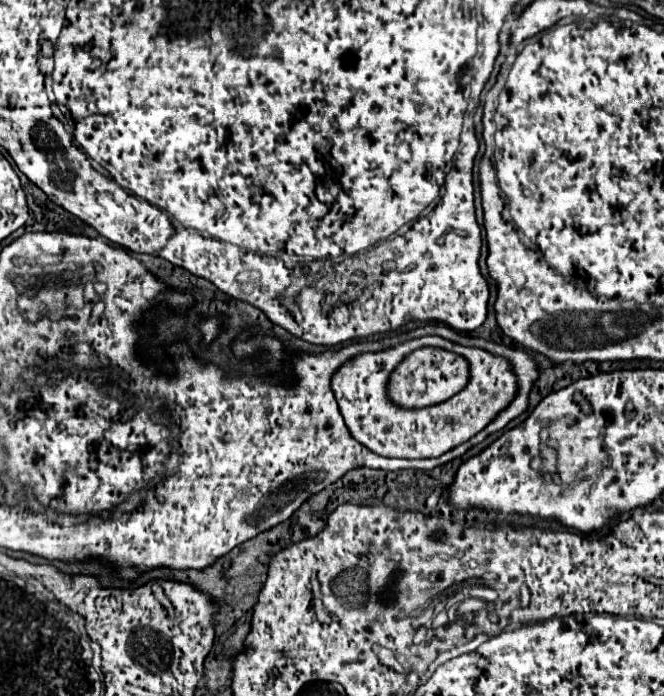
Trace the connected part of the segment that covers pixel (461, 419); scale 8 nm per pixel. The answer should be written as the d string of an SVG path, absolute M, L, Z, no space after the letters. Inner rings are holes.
M420 336L380 352L362 352L344 362L332 374L330 386L350 434L372 452L388 458L442 456L444 452L456 448L458 444L464 444L466 440L470 440L470 436L476 436L482 428L486 428L502 410L512 404L518 392L516 374L512 372L512 364L506 358L482 348L450 342L442 336ZM422 346L436 346L458 354L470 354L470 384L462 392L458 392L458 396L452 396L450 400L436 404L434 408L394 408L394 404L390 404L390 400L386 398L386 380L390 372L402 362L404 354L410 354L414 348Z

